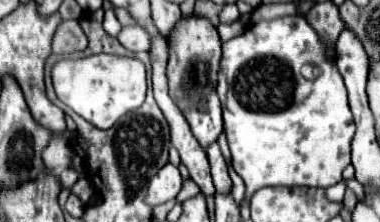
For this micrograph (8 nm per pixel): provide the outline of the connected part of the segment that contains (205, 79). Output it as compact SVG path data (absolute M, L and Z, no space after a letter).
M199 17L181 19L167 41L171 43L169 65L167 65L171 99L179 105L199 145L207 149L211 143L219 141L219 135L223 131L221 103L215 93L219 59L221 59L221 41L217 29L207 19L199 19Z

